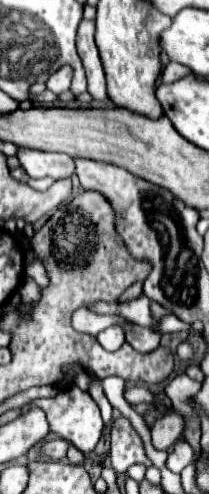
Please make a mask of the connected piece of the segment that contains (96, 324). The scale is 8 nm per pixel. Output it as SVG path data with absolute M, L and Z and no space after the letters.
M78 307L78 311L72 313L72 327L76 331L88 333L88 335L98 335L102 329L106 329L118 321L124 321L124 319L118 315L96 315L96 313L88 311L86 307Z

